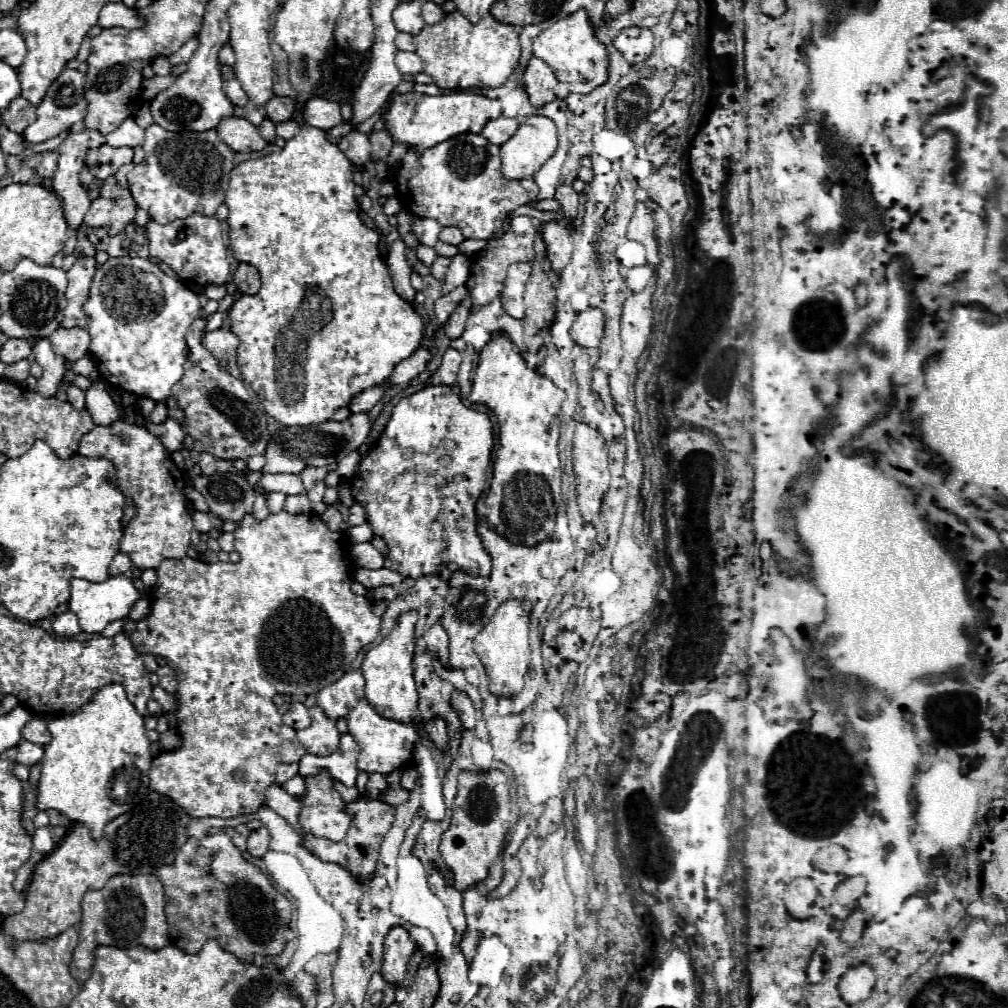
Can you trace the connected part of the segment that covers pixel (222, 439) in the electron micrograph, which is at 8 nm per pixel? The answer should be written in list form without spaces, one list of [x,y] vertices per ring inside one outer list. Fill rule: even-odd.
[[[197,318],[185,334],[189,346],[185,374],[171,390],[171,398],[185,412],[181,430],[193,440],[199,440],[205,452],[213,454],[219,460],[247,460],[251,456],[265,454],[269,434],[267,414],[261,406],[261,400],[243,384],[243,380],[231,376],[225,368],[219,366],[217,358],[203,348],[203,334],[205,320]]]

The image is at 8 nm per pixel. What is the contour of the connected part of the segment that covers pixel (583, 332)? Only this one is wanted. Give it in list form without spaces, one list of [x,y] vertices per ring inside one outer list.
[[[589,308],[577,314],[577,320],[571,326],[571,338],[579,346],[595,348],[603,338],[603,312],[599,308]]]

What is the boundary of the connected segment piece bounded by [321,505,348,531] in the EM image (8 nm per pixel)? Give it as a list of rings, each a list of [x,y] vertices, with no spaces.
[[[329,505],[329,508],[327,508],[327,512],[321,516],[323,520],[325,520],[325,524],[327,524],[328,528],[333,531],[347,531],[348,525],[342,525],[346,524],[345,521],[342,519],[340,512],[333,506]]]

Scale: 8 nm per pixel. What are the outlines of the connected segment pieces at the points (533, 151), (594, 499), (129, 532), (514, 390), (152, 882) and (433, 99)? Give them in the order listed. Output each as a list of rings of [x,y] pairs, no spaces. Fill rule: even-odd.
[[[525,116],[517,132],[501,144],[503,176],[509,180],[531,178],[557,150],[557,128],[545,116]]]
[[[577,424],[573,436],[573,462],[575,462],[575,478],[577,478],[577,504],[581,508],[581,516],[587,522],[595,522],[599,518],[603,494],[609,488],[609,462],[607,462],[607,444],[603,436],[589,428],[587,424]]]
[[[119,420],[111,426],[97,426],[89,434],[85,434],[79,442],[79,454],[111,460],[121,492],[125,496],[131,494],[137,512],[127,524],[119,548],[139,570],[157,570],[159,564],[167,558],[181,560],[187,556],[193,520],[187,510],[187,498],[183,492],[185,474],[173,464],[159,438],[155,438],[149,430],[141,426]]]
[[[495,332],[493,338],[485,344],[485,348],[479,352],[479,366],[475,370],[473,390],[469,394],[471,402],[489,406],[499,420],[499,448],[495,452],[495,464],[493,464],[493,480],[491,488],[485,498],[485,504],[489,506],[489,514],[497,518],[497,510],[501,510],[501,502],[505,502],[505,486],[517,478],[517,474],[537,474],[545,486],[549,486],[549,494],[553,494],[553,488],[561,488],[561,462],[559,462],[559,410],[563,400],[567,398],[565,390],[557,388],[549,378],[541,376],[537,370],[529,368],[523,356],[519,354],[519,348],[507,338],[503,332]]]
[[[117,874],[101,890],[91,890],[83,896],[83,918],[79,930],[79,944],[73,952],[71,974],[75,980],[85,982],[93,966],[93,950],[101,944],[117,948],[133,948],[143,944],[159,950],[169,944],[169,924],[165,918],[165,888],[153,874]]]
[[[417,92],[407,94],[391,94],[391,108],[385,112],[387,130],[393,136],[393,140],[403,142],[405,146],[413,146],[419,152],[449,140],[453,136],[459,136],[463,132],[481,132],[483,126],[501,116],[501,102],[491,100],[483,94],[473,92],[451,92],[451,94],[439,94],[439,96],[427,96]]]

